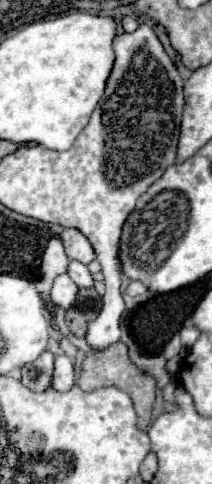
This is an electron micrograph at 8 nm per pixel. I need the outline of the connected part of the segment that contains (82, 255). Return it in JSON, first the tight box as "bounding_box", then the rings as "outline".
{"bounding_box":[60,228,96,264],"outline":[[[68,228],[68,230],[64,230],[60,234],[60,240],[62,240],[64,250],[66,250],[66,254],[68,254],[70,260],[78,260],[82,264],[90,264],[96,258],[94,248],[90,246],[88,238],[80,230]]]}

